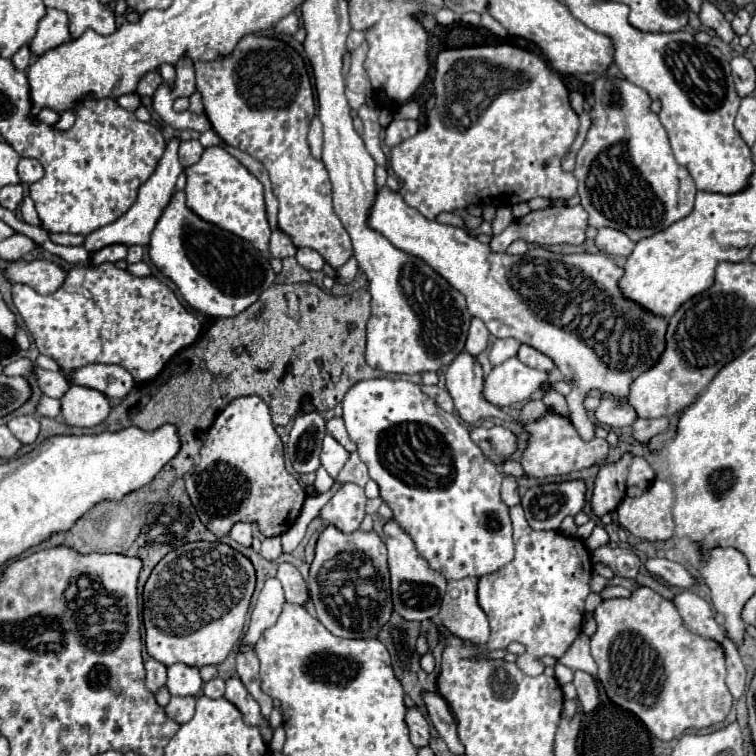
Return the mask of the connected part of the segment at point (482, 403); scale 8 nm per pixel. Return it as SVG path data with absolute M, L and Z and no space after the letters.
M460 353L450 363L450 367L446 371L446 389L448 389L448 393L450 393L452 401L454 401L456 413L460 415L460 419L464 423L476 423L476 421L480 421L484 417L500 417L500 419L506 419L506 415L504 415L502 409L498 409L496 405L492 405L492 403L488 403L484 399L484 393L482 393L482 389L484 389L484 373L482 373L480 363L476 363L476 359L472 355Z

